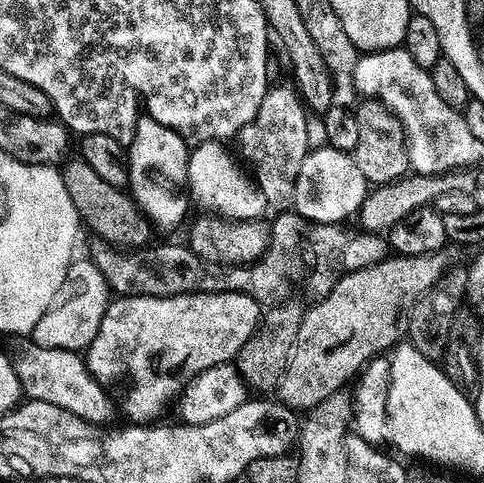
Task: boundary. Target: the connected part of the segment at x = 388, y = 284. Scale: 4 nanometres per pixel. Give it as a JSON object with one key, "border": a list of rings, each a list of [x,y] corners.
{"border":[[[447,248],[439,249],[417,257],[389,255],[370,267],[362,267],[353,273],[340,277],[336,286],[324,297],[319,298],[309,313],[300,319],[300,330],[296,336],[296,346],[288,357],[284,378],[280,380],[278,397],[289,409],[309,411],[322,405],[324,400],[339,393],[344,384],[351,382],[369,361],[387,354],[389,350],[405,340],[408,332],[409,313],[421,294],[442,281],[448,269]]]}

